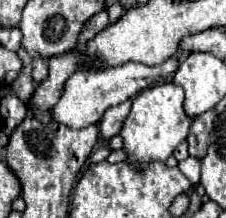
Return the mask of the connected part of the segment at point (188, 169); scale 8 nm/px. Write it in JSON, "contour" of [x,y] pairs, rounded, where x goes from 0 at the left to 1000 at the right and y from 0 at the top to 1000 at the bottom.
{"contour":[[[832,720],[832,729],[788,748],[788,775],[832,812],[832,830],[858,849],[858,876],[894,904],[903,894],[903,858],[885,849],[885,739],[858,729],[858,720]]]}

